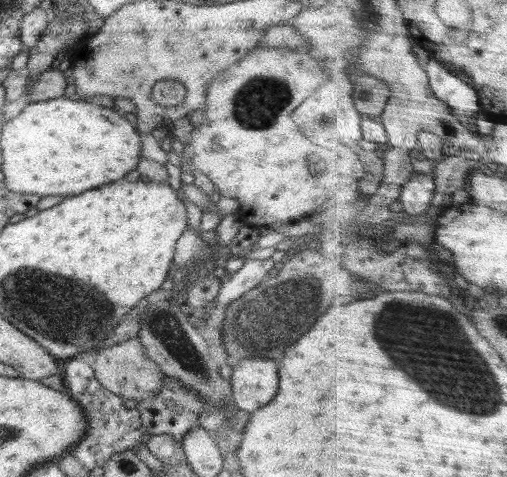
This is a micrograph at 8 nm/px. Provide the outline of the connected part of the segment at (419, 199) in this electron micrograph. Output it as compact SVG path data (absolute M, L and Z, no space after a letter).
M416 172L414 176L403 186L401 198L397 204L406 212L413 215L425 213L430 208L434 196L436 196L436 182L434 174Z

